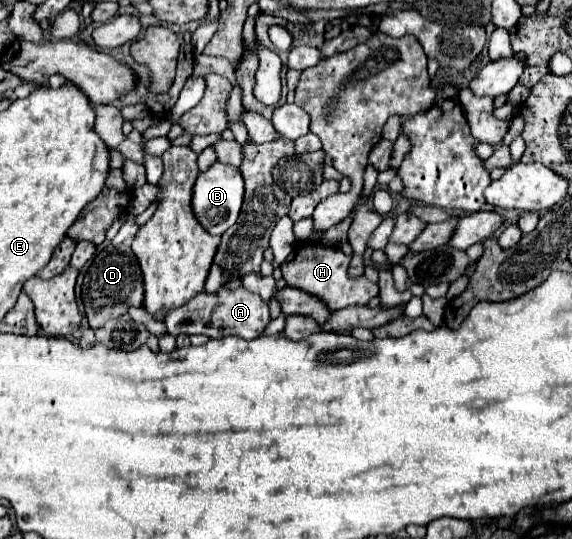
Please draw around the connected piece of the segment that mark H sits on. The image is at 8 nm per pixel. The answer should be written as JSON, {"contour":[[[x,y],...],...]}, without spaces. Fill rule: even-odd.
{"contour":[[[311,242],[305,246],[301,244],[295,246],[293,252],[287,256],[287,260],[281,264],[281,272],[289,286],[295,286],[319,296],[331,310],[341,310],[347,306],[367,304],[371,298],[379,294],[377,282],[371,282],[367,276],[359,276],[359,278],[349,276],[349,262],[351,262],[351,256],[343,254],[339,248],[329,248],[321,242]]]}

